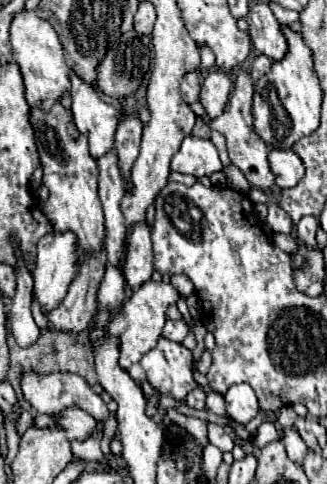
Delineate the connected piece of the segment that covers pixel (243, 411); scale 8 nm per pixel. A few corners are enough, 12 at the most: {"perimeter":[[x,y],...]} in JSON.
{"perimeter":[[248,384],[226,394],[226,414],[248,424],[258,412],[258,400]]}

